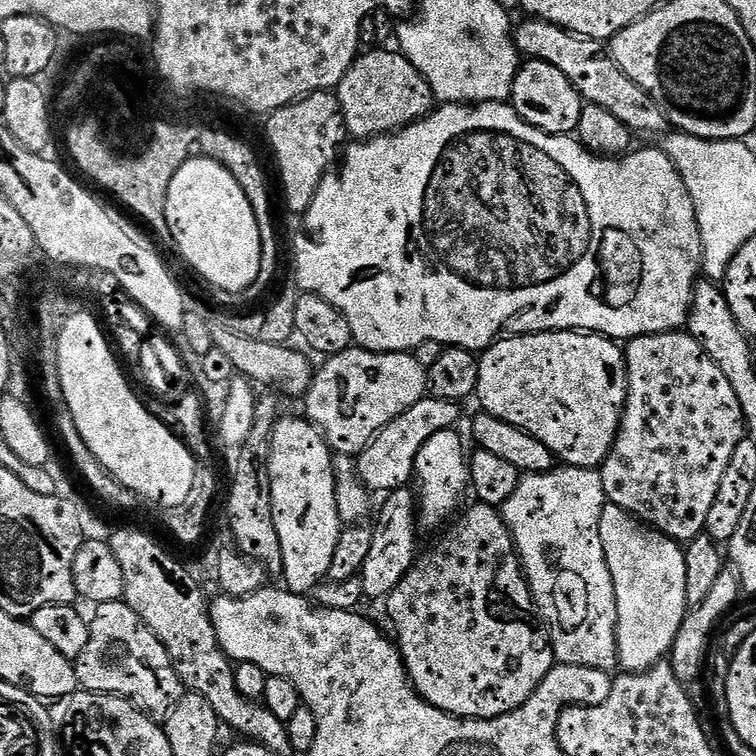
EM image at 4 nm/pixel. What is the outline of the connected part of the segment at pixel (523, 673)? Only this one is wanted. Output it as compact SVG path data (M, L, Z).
M476 502L473 505L473 508L466 509L467 507L465 507L447 525L449 528L446 529L447 527L445 527L439 533L441 536L437 538L436 545L433 548L428 548L425 552L423 549L417 555L416 563L413 564L411 570L404 575L402 582L398 582L398 586L394 586L394 590L386 597L386 605L388 604L388 616L392 619L392 628L396 631L394 643L400 650L400 657L404 660L404 668L408 671L408 679L411 680L413 688L421 698L430 706L448 712L452 716L462 716L474 720L489 720L495 716L506 714L529 700L538 690L542 678L546 678L546 674L550 674L550 670L557 663L557 659L552 649L552 637L547 627L542 626L541 621L538 619L532 592L528 589L528 580L524 577L524 569L521 568L520 558L516 555L516 543L512 541L512 535L506 526L503 515L497 509L485 504Z

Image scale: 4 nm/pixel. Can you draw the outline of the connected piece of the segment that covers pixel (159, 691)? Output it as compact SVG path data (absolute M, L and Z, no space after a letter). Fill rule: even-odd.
M123 600L95 605L96 617L91 617L88 629L90 642L86 650L75 660L76 679L81 689L90 692L102 692L114 696L123 696L131 700L142 712L153 718L167 716L186 691L166 654L166 646L134 614L134 610Z

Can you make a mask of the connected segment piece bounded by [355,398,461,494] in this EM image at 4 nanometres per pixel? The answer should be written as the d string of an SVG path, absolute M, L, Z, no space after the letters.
M425 398L386 425L376 439L355 457L356 472L368 491L372 494L387 494L405 487L416 471L418 450L422 450L422 446L426 446L427 440L434 438L434 434L447 428L455 429L460 420L460 408L459 403L448 404L444 400Z

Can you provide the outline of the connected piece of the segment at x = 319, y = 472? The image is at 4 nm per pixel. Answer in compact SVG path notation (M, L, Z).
M306 418L284 419L277 419L276 428L272 431L272 457L268 459L274 526L278 530L278 542L282 542L282 558L284 559L282 580L287 591L308 594L327 577L330 570L330 558L334 558L334 546L338 546L338 538L342 531L338 505L335 502L333 451L324 440L324 435Z

